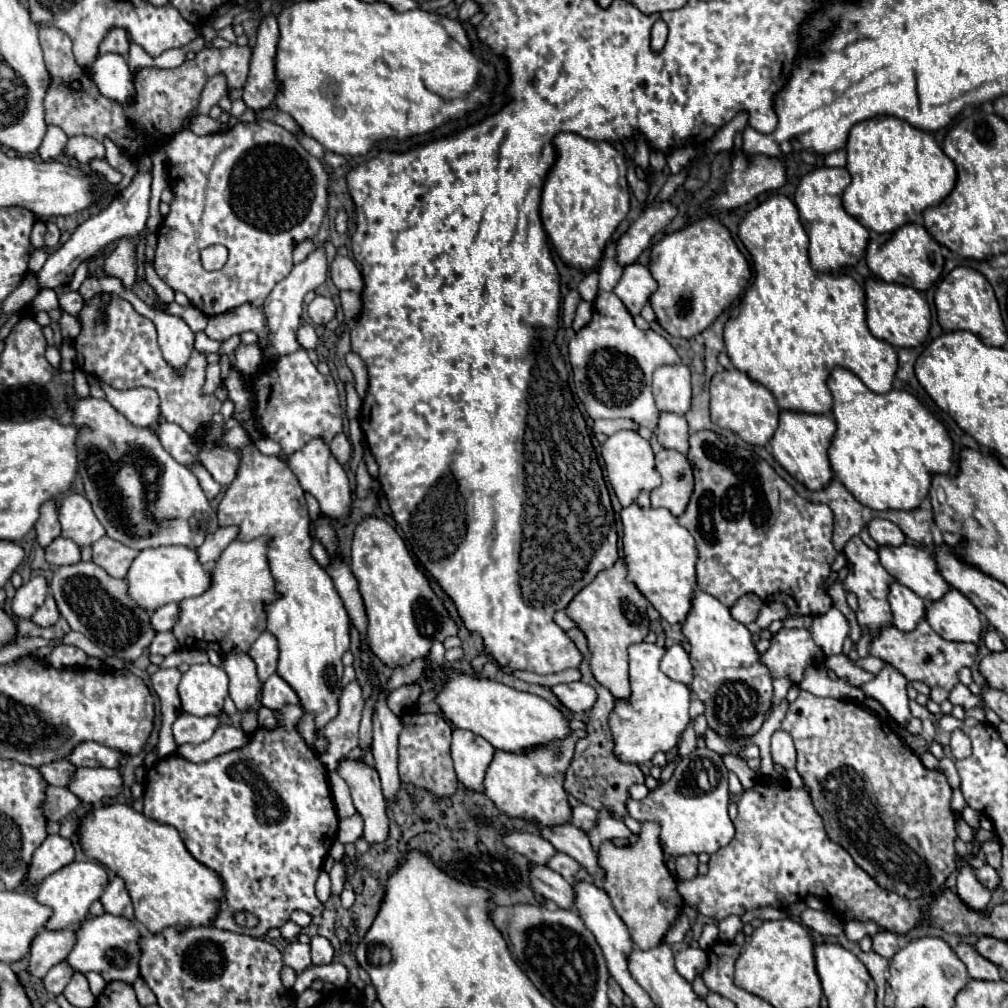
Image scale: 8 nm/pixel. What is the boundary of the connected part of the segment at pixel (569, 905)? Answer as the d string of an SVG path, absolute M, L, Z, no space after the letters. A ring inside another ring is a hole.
M533 865L531 871L531 887L545 899L555 901L561 909L575 911L575 891L569 881L551 871L545 865Z

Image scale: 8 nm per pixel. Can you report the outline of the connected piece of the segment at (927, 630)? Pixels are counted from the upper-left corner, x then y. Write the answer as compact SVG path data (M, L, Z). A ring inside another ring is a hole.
M923 619L915 631L905 633L897 627L885 627L879 637L871 643L871 655L881 657L883 661L895 665L907 681L923 681L929 687L943 687L951 691L959 683L961 667L971 667L977 657L977 647L973 643L955 643L937 635L931 625Z

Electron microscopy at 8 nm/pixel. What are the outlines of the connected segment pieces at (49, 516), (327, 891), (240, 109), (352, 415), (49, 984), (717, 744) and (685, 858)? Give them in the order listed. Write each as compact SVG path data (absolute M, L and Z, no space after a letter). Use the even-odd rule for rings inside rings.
M49 501L41 507L41 517L35 525L37 531L37 541L39 545L45 549L53 539L57 539L61 535L61 527L59 527L59 519L57 519L57 509L55 509L55 501Z
M321 871L319 879L317 879L317 885L315 885L315 893L317 893L317 899L321 903L325 903L331 895L331 881L329 881L329 875L325 871Z
M241 98L234 100L231 107L231 121L222 125L222 131L235 126L239 117L247 110L247 107Z
M345 383L345 391L347 391L347 417L349 419L357 419L359 415L359 407L361 407L361 399L355 391L353 383Z
M65 961L59 963L59 965L55 965L55 967L45 975L45 979L43 979L45 989L51 991L51 993L55 993L55 995L61 995L73 973L75 973L73 967L69 967L69 963L65 963Z
M708 728L704 735L704 739L707 748L715 751L719 755L722 756L730 753L730 749L728 748L724 739L722 737L719 737L719 735L717 735L717 733L715 733L713 730Z
M681 855L675 863L675 869L677 869L677 875L679 877L695 877L697 875L697 865L691 865L695 863L695 855Z

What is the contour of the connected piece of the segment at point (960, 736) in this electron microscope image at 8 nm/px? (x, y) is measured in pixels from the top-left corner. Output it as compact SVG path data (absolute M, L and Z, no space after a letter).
M955 729L951 733L951 753L955 759L965 759L971 755L971 739L963 729Z

